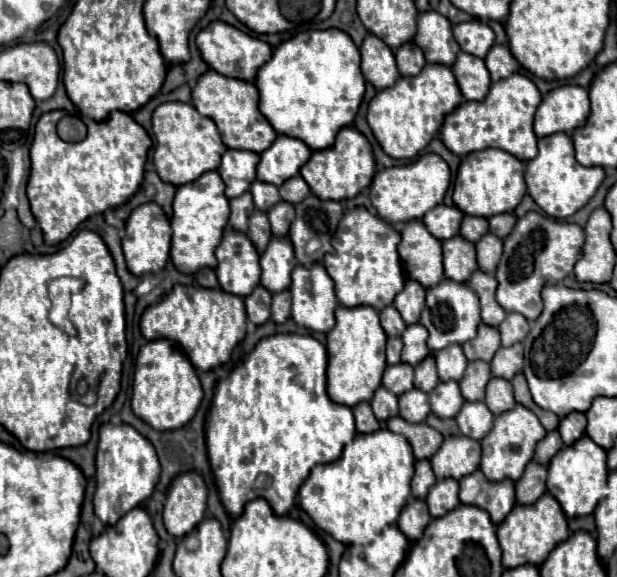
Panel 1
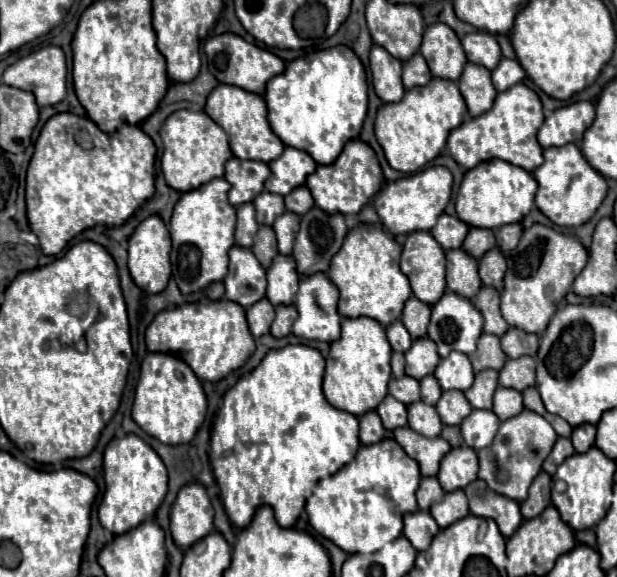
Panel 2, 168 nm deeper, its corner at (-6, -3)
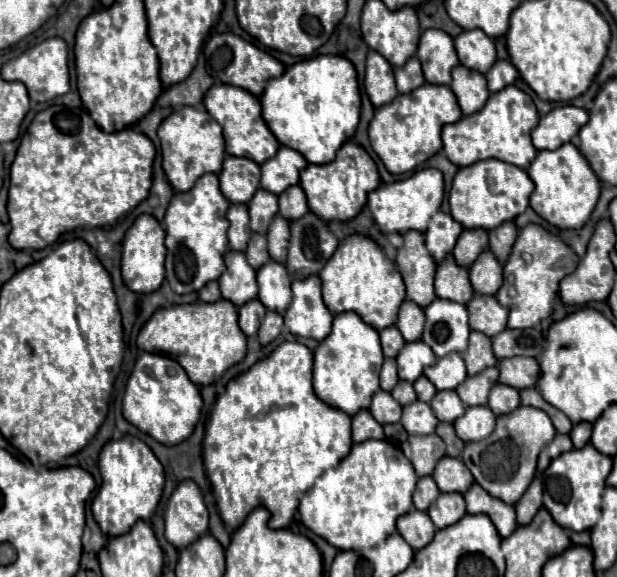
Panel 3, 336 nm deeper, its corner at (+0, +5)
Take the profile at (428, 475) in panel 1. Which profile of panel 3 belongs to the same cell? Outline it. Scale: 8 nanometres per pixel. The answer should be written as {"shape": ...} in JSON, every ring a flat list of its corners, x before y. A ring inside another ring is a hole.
{"shape":[[422,476,418,478,418,484,416,484,416,490,414,490,414,506,418,510,426,510,436,498,438,498,438,486,436,482,432,480,432,476]]}

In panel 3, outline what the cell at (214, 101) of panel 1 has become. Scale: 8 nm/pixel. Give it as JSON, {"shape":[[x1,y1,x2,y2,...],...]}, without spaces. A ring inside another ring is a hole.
{"shape":[[214,84,210,92,204,96,204,106,212,114,212,118,222,126,224,140,226,140,226,152,232,156,246,156,254,160,256,164,266,162,274,152,278,150,278,140,266,126,260,114,260,100,246,92,244,88,234,88,230,84]]}

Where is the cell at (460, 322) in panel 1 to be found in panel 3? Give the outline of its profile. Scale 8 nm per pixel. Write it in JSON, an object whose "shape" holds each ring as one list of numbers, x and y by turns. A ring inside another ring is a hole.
{"shape":[[436,298,424,308,426,326,422,340,434,350,438,358,450,352,464,352,468,348,468,310,464,304]]}

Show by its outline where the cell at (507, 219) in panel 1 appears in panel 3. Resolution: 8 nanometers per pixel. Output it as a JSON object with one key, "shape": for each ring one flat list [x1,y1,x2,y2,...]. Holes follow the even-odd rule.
{"shape":[[504,222,498,228,490,230,490,250,498,256,498,260,506,260,510,254,510,248,514,246,514,240,518,236,518,228,514,222]]}

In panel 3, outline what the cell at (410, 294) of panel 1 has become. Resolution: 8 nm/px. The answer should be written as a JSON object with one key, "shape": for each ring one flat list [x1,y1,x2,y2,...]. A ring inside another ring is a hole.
{"shape":[[404,300,402,302,402,308,398,312,398,330,402,332,402,336,410,342,410,340,418,340,422,336,422,328,424,328,424,322,426,322,426,316,424,316,424,310,412,302,412,300]]}

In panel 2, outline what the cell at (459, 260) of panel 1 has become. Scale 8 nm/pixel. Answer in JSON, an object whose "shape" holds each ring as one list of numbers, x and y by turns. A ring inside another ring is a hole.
{"shape":[[462,248,446,252,446,290,456,292,458,296,468,296,472,300,482,288,478,276,478,260,466,254]]}

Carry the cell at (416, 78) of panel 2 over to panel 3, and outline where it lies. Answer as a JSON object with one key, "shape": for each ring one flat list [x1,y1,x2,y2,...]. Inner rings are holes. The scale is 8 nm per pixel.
{"shape":[[412,56,404,66,394,68,394,74,396,74,398,92,402,92,402,94,412,92,414,88,418,88,418,86,422,86,426,82,424,80,424,74,422,74,420,60,416,56]]}

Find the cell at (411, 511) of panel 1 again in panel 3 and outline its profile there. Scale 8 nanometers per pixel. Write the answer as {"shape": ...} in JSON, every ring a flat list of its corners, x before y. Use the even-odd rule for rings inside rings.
{"shape":[[412,508,408,514,400,516,396,520,398,532,402,534,402,538,414,548,424,548,432,538,434,538,434,524,430,524,430,516,426,516,426,512]]}

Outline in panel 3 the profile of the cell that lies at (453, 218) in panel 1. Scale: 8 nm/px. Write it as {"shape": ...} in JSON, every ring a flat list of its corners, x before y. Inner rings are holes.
{"shape":[[438,210,432,216,432,222,426,230,426,248,434,256,434,260,442,260,442,256,448,256,462,232,462,224,456,222,450,214]]}

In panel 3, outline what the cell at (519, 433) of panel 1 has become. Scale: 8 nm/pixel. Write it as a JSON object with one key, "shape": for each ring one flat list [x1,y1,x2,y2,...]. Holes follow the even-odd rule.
{"shape":[[518,406,514,412,498,416,494,432,480,442,468,442,462,454,464,464,472,472,474,480,490,492,494,498,514,504,526,492,530,480,536,474,536,460,540,450,554,438,556,428,544,410,532,406]]}

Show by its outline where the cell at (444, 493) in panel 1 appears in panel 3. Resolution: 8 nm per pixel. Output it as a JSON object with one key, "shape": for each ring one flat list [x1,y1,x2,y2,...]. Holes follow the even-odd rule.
{"shape":[[440,492,438,500,428,508,428,516,432,518,436,528,446,528,458,522,466,514,466,504,462,494,458,492]]}

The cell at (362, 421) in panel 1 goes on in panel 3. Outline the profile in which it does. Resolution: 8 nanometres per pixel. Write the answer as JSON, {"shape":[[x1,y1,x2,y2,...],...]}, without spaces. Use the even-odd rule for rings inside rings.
{"shape":[[360,410,358,414,352,416,352,440,362,442,362,440,370,440,370,438,382,440,384,430,368,410]]}

